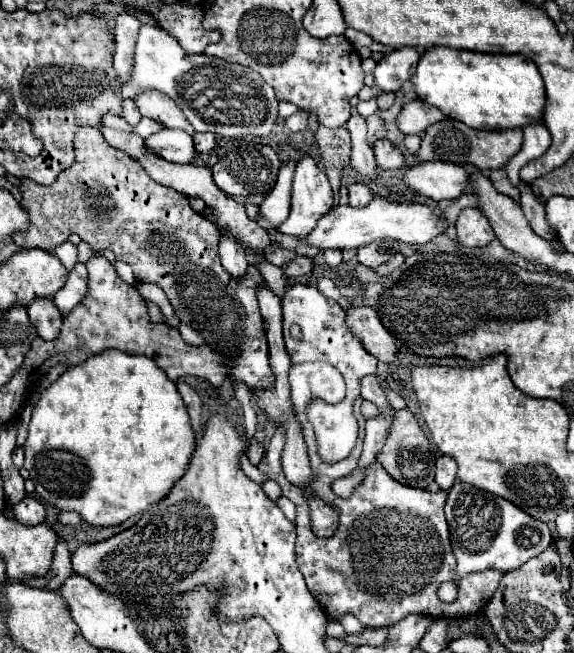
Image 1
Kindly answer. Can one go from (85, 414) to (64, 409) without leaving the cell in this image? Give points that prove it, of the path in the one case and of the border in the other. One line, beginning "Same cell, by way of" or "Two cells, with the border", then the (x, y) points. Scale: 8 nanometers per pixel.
Same cell, by way of (75, 407)

